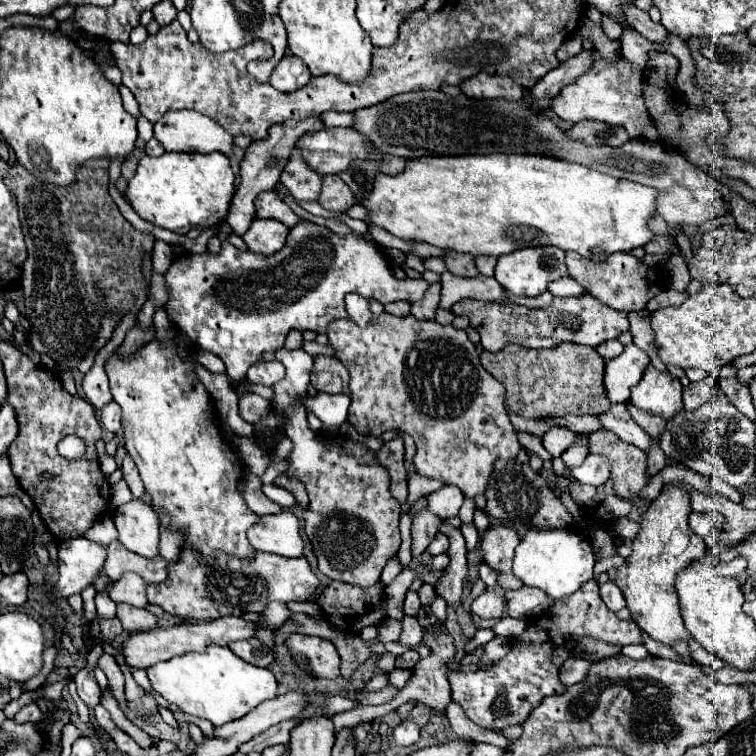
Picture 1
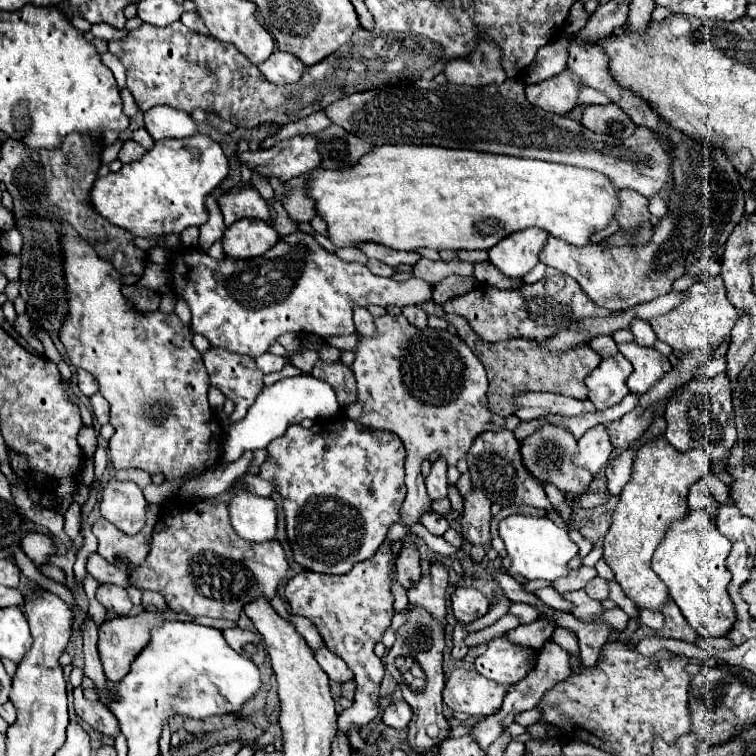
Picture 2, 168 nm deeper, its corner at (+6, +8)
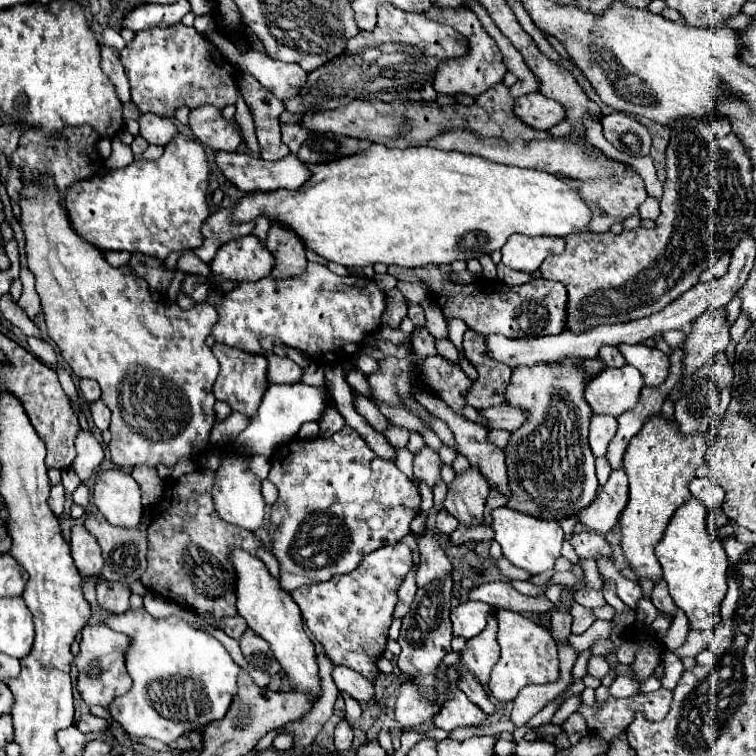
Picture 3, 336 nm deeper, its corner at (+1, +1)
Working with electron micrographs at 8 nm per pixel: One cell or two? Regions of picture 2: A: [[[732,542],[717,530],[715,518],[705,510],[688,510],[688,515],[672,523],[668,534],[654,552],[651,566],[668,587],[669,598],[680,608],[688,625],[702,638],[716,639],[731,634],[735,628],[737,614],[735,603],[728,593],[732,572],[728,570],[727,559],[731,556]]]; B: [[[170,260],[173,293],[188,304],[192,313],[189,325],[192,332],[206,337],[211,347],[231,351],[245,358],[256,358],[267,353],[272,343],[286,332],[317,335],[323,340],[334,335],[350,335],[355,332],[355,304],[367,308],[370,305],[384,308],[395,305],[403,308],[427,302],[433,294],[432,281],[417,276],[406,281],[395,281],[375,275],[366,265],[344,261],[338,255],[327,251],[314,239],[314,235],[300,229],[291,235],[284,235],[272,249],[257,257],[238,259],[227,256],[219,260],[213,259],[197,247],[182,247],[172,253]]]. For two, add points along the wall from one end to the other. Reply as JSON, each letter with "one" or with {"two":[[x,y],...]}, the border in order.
{"A":"one","B":"one"}

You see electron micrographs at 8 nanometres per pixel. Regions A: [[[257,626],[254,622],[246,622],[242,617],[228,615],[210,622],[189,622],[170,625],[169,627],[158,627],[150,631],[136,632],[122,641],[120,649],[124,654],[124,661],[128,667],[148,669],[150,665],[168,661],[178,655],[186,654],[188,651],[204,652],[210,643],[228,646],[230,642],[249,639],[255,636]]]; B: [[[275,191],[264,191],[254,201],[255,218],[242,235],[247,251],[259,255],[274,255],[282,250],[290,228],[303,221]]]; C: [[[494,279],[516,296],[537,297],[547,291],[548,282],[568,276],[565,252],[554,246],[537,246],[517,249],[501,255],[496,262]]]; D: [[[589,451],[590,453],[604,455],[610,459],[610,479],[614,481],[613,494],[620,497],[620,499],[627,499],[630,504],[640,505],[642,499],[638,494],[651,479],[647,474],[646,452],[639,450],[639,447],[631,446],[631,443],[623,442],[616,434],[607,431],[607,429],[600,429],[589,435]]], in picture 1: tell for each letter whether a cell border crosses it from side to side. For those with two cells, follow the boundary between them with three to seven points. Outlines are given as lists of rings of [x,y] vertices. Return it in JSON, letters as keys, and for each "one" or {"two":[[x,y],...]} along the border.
{"A":"one","B":{"two":[[255,218],[276,218],[289,228]]},"C":"one","D":"one"}

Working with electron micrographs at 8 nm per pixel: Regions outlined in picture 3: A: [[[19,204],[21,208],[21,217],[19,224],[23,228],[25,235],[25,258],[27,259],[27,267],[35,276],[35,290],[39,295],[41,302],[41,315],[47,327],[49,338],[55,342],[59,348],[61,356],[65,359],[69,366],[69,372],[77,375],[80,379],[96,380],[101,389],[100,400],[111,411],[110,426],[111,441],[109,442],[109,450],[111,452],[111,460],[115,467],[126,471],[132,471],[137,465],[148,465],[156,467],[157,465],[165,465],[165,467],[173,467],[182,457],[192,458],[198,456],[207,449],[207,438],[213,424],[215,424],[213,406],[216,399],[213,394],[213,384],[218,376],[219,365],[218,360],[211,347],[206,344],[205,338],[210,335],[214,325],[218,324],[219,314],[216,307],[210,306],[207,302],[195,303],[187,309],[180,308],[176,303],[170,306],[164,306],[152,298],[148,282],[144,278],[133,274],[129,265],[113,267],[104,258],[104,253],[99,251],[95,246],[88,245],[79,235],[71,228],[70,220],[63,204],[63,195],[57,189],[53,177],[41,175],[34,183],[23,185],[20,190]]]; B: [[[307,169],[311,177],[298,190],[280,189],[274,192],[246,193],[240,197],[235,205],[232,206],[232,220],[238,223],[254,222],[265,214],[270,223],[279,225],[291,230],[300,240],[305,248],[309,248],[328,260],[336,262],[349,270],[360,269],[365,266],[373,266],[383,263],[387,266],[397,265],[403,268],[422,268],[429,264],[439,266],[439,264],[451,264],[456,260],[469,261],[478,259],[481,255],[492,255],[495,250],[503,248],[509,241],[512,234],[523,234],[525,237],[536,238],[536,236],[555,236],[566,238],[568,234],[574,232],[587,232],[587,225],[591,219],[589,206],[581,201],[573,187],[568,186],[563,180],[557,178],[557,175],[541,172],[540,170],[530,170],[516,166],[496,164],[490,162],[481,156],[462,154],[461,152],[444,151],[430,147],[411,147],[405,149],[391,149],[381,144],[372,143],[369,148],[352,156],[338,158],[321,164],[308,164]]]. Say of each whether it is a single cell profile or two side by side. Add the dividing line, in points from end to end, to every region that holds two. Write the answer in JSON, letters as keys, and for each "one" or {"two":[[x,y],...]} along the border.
{"A":"one","B":"one"}

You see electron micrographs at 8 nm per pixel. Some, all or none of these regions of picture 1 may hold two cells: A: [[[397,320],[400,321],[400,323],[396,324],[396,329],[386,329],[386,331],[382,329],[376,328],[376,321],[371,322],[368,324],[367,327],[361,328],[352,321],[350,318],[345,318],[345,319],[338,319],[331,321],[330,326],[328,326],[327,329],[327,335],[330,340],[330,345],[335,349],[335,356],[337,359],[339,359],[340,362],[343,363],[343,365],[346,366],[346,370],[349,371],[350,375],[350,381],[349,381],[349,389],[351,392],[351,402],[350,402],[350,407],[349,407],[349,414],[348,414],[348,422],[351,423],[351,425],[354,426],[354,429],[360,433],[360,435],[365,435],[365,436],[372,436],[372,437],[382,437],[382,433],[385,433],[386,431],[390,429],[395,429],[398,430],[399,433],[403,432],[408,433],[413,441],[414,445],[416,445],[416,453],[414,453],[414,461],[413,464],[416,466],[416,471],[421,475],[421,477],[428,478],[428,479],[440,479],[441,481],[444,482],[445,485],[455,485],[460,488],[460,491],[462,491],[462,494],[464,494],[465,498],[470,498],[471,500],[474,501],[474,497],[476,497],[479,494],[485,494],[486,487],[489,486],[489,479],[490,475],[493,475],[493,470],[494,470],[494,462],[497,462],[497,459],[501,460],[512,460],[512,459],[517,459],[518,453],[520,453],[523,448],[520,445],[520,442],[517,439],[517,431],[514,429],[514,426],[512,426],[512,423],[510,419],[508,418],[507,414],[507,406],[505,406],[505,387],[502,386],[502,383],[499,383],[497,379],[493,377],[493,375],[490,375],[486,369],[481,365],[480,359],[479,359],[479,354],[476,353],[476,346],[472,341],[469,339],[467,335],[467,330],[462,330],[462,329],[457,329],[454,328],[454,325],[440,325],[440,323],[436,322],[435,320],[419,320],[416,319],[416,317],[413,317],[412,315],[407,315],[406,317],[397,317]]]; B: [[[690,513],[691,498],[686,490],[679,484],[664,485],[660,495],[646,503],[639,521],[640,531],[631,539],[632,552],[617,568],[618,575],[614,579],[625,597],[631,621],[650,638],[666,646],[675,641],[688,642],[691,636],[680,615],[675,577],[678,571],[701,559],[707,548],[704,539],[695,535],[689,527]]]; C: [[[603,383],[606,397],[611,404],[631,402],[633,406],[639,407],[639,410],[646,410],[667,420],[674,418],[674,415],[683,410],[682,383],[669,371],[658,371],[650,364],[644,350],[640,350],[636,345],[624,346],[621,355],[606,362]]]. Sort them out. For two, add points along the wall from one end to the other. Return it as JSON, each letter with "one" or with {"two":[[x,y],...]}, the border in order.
{"A":"one","B":"one","C":{"two":[[649,364],[645,367],[639,380],[630,389],[629,401]]}}

